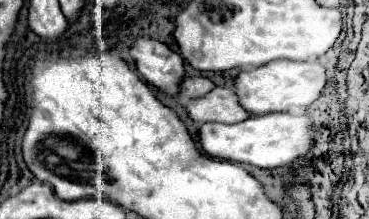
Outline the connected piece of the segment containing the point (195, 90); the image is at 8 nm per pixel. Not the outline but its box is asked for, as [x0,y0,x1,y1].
[181,77,215,99]

